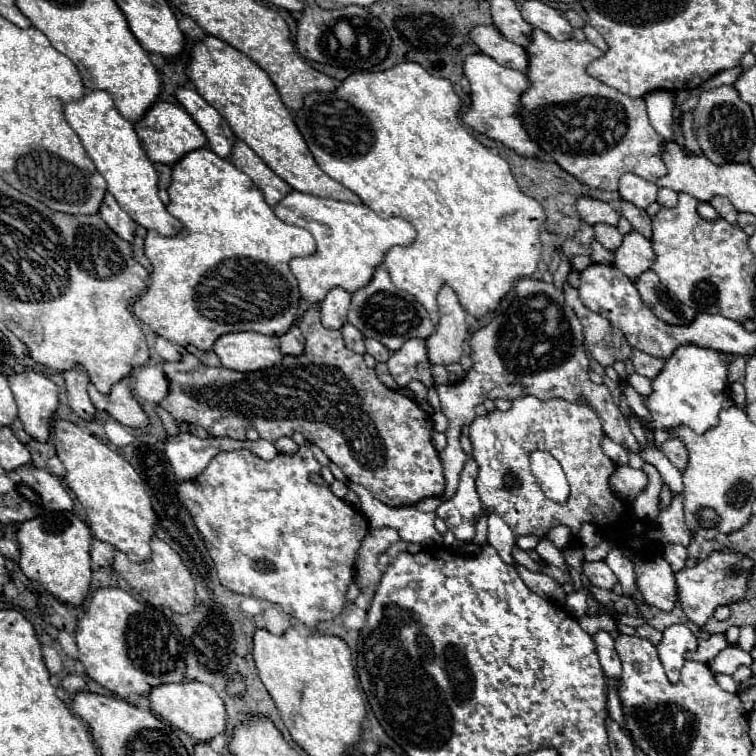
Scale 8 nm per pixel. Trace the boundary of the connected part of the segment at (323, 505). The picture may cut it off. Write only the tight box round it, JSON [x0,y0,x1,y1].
[176,444,368,626]

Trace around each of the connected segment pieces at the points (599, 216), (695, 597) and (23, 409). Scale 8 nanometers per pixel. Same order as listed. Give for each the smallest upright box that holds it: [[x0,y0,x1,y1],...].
[[576,198,620,226],[676,552,752,628],[10,372,58,442]]

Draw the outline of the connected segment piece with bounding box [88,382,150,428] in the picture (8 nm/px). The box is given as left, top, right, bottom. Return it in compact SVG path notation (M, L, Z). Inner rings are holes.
M92 384L88 390L94 406L98 412L106 412L110 414L114 420L118 420L124 426L130 428L144 428L148 426L150 418L148 414L140 408L140 404L136 402L136 398L132 396L130 388L126 384L114 384L110 394L100 394Z

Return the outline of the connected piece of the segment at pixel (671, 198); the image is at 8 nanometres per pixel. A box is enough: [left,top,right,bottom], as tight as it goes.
[656,188,678,208]

